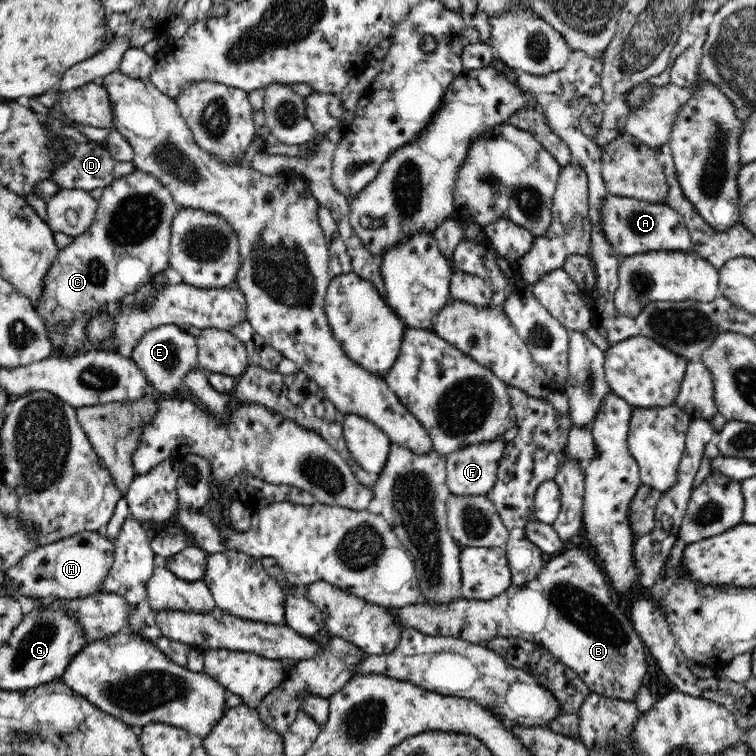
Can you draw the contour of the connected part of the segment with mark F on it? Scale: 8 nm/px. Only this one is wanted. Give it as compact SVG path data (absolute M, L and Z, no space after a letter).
M502 438L473 444L445 455L450 494L484 495L496 482L498 460L506 443Z

